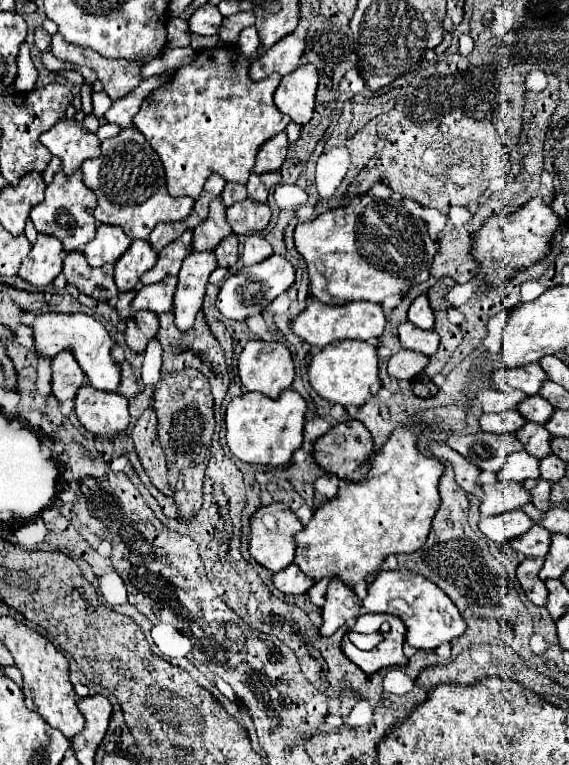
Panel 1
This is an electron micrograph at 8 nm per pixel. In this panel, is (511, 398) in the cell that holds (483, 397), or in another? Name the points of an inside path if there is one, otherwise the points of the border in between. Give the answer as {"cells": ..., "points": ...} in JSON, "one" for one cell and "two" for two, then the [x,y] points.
{"cells":"one","points":[[497,397]]}

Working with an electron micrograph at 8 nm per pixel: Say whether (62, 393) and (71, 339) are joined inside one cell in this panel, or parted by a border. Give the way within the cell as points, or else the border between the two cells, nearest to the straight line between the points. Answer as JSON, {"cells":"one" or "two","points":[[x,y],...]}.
{"cells":"two","points":[[52,360],[60,352],[70,351],[79,367],[81,367],[81,371],[85,374],[85,383]]}

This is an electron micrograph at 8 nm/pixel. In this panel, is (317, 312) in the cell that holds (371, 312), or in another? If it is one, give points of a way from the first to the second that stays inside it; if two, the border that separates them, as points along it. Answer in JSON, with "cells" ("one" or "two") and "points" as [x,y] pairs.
{"cells":"one","points":[[345,311]]}

